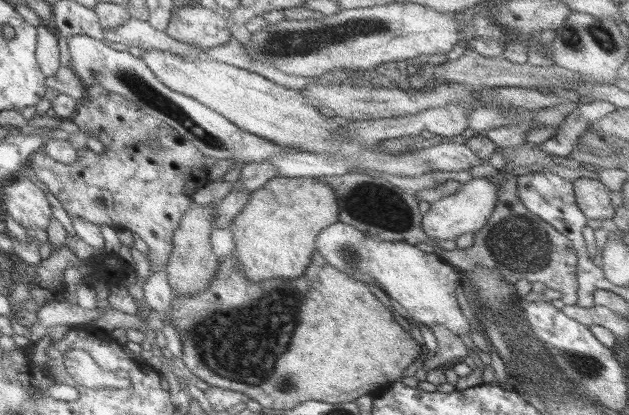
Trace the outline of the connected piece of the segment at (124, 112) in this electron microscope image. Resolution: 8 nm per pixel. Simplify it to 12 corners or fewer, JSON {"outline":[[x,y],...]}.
{"outline":[[88,87],[71,120],[105,152],[27,168],[72,219],[125,227],[164,267],[206,155]]}

